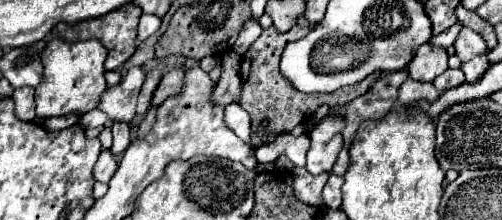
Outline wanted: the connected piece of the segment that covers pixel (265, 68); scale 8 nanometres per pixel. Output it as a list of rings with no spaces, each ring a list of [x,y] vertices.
[[[274,26],[266,28],[260,38],[250,46],[250,50],[242,56],[240,62],[240,78],[242,78],[242,92],[240,92],[240,100],[238,104],[250,114],[252,118],[252,134],[250,134],[250,144],[254,148],[258,148],[262,144],[262,130],[260,130],[260,122],[268,120],[268,134],[280,134],[284,130],[292,130],[294,126],[298,126],[298,122],[302,118],[312,116],[312,112],[322,106],[328,104],[330,108],[336,108],[340,104],[346,104],[352,96],[352,92],[356,92],[356,86],[346,86],[340,88],[332,94],[304,94],[298,92],[280,72],[280,56],[282,50],[288,42],[300,40],[310,32],[310,28],[302,28],[302,26],[292,26],[288,32],[278,32]]]

